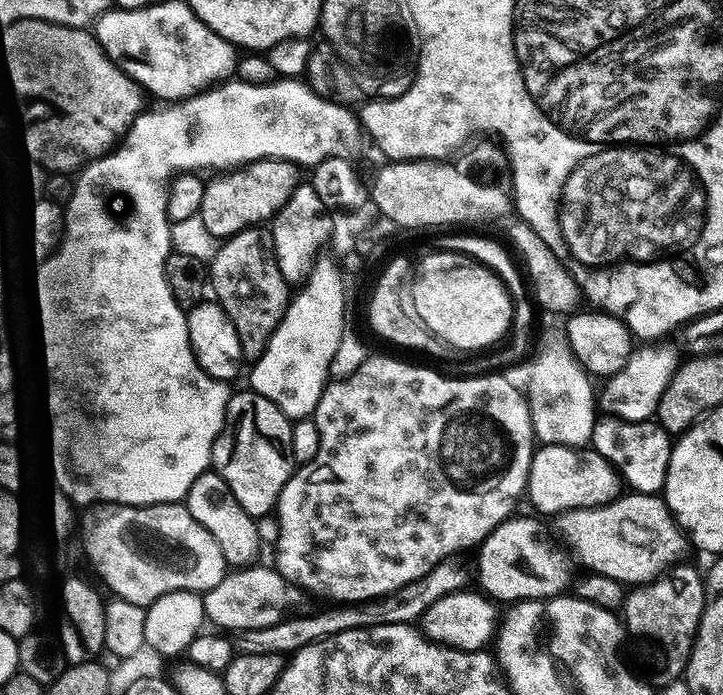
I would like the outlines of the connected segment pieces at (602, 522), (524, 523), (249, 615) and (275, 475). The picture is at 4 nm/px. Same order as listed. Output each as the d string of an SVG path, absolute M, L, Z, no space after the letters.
M632 492L631 494L621 494L616 497L616 499L611 500L608 504L604 504L601 508L574 508L570 512L559 513L555 517L556 524L560 527L560 532L569 540L570 543L576 547L575 555L578 557L580 555L580 560L582 563L588 567L588 570L591 569L593 573L596 573L600 576L605 576L606 578L616 579L618 583L625 586L643 586L653 580L658 576L665 575L669 570L677 567L681 563L680 560L684 555L687 554L688 548L690 549L690 541L682 531L679 524L676 523L676 517L672 515L672 511L668 509L667 504L664 503L663 499L659 495L649 494L646 492Z
M518 516L503 520L484 539L484 543L479 545L481 584L479 587L496 602L501 602L500 600L508 600L507 602L545 601L567 593L574 580L574 577L572 578L573 557L571 555L568 557L540 529L538 521L531 520L528 516Z
M252 564L249 566L244 566L232 571L229 571L228 573L225 573L224 578L222 580L222 582L220 582L218 584L218 586L210 589L208 592L206 592L203 595L203 600L204 600L204 614L205 614L205 619L211 624L214 623L222 628L222 630L228 630L228 629L224 629L224 628L230 628L232 630L234 630L233 632L241 632L244 631L246 629L262 629L265 628L266 626L270 626L270 625L274 625L276 624L282 617L283 617L283 610L288 602L288 590L286 588L286 586L288 586L288 582L287 579L279 572L277 572L277 570L275 569L275 567L269 566L258 566L259 564Z
M245 390L231 397L228 401L228 416L224 419L225 430L214 442L211 467L219 472L220 476L231 486L232 492L254 518L261 518L267 512L271 513L278 501L286 482L292 476L292 428L293 421L289 420L282 410L270 398L262 398L262 394Z

